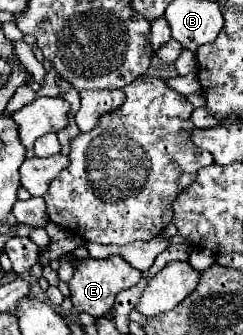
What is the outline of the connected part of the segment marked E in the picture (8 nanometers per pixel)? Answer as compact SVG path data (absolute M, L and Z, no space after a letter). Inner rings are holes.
M107 256L103 260L95 260L95 258L87 258L81 260L75 268L73 278L69 280L69 290L71 290L71 300L77 312L87 312L93 318L103 318L105 314L111 312L113 304L115 304L115 296L131 286L135 286L141 280L141 272L137 268L133 268L127 260L123 260L121 256Z

